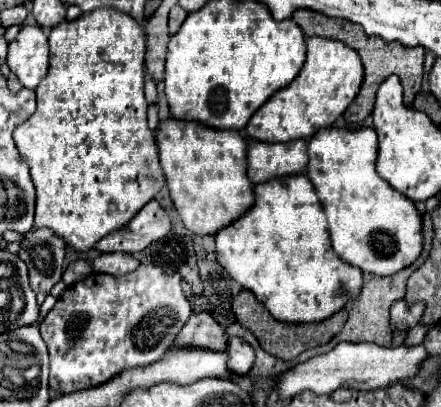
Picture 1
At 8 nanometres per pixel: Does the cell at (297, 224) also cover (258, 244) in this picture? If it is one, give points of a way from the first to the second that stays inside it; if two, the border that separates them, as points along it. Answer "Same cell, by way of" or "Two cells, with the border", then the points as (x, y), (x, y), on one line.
Same cell, by way of (276, 230)

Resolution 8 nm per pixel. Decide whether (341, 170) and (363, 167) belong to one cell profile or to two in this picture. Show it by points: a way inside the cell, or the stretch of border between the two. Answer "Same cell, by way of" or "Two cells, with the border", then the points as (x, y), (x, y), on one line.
Same cell, by way of (354, 174)

